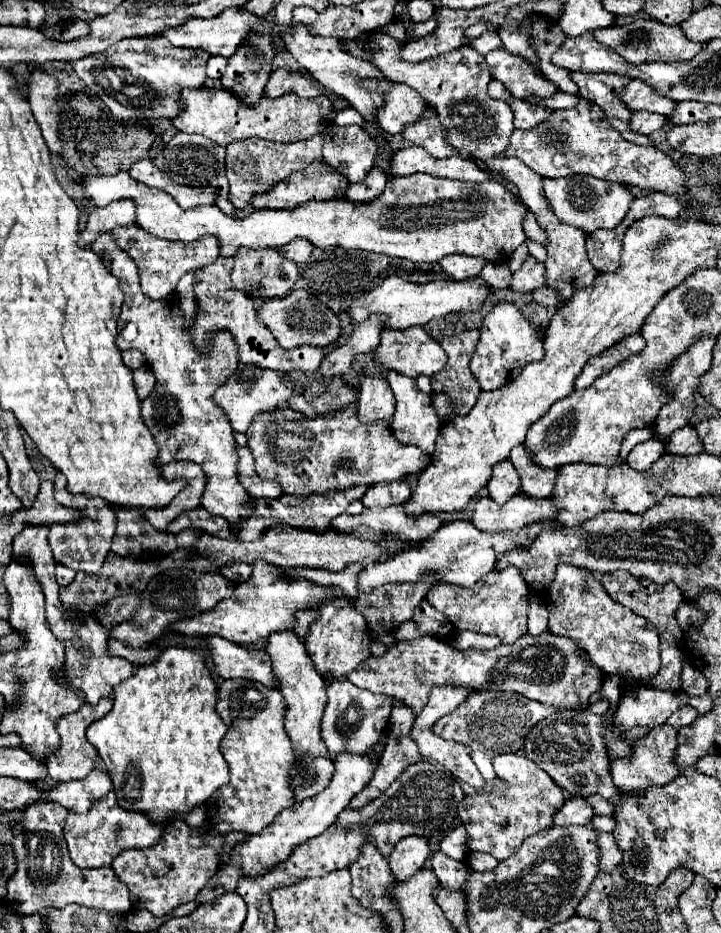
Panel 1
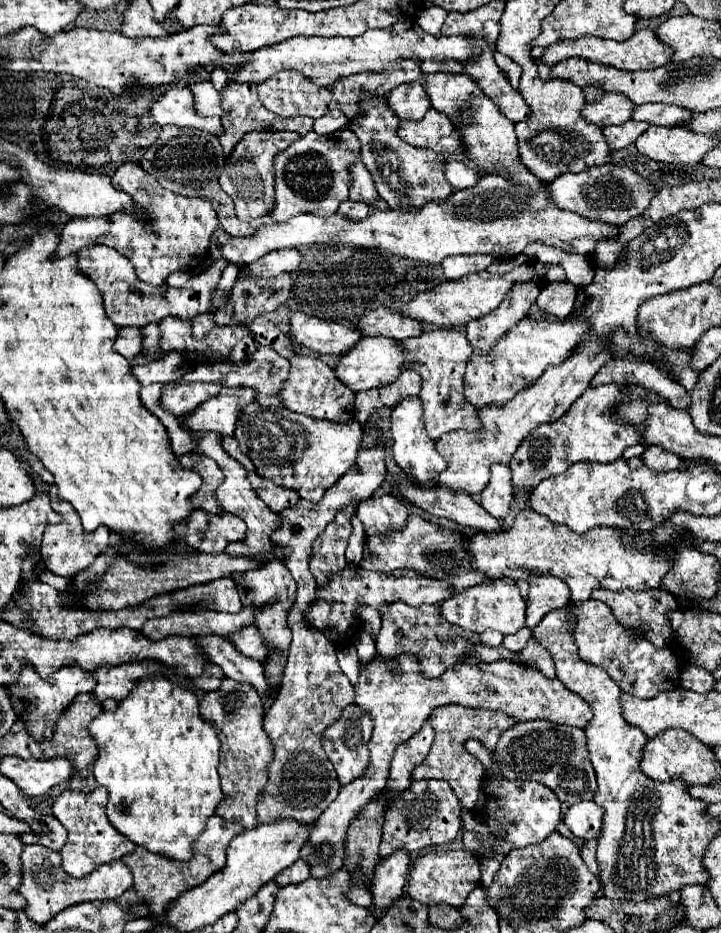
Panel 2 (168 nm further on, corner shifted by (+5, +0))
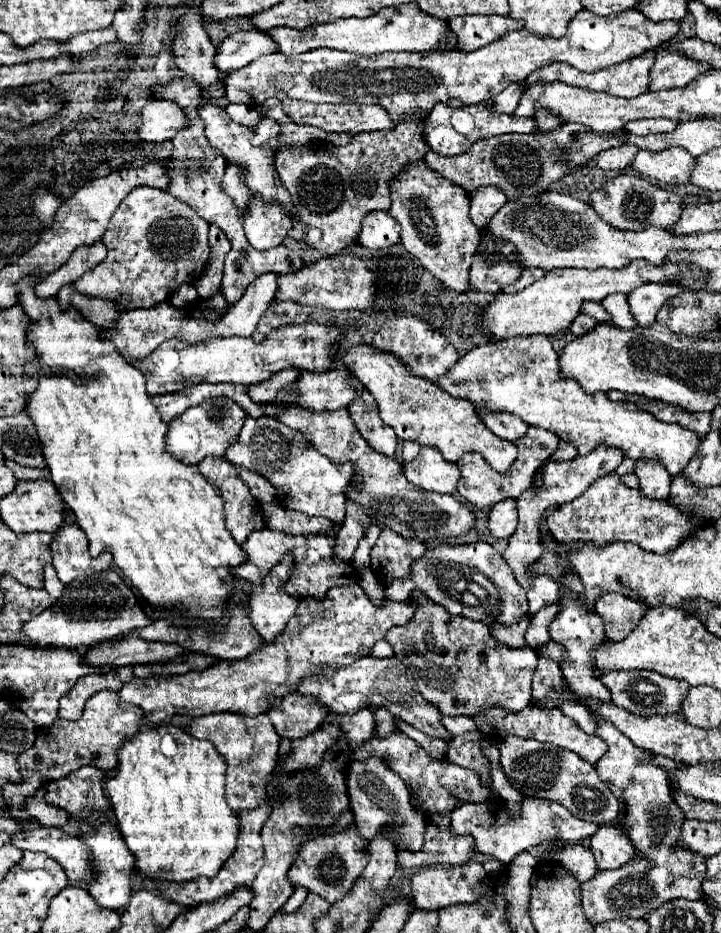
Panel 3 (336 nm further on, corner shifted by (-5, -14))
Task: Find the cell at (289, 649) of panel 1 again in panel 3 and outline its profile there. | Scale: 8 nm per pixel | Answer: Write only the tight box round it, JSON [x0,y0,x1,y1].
[250,556,298,642]

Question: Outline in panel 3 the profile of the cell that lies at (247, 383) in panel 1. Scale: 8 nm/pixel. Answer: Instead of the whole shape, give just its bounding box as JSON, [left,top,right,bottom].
[166,398,246,464]

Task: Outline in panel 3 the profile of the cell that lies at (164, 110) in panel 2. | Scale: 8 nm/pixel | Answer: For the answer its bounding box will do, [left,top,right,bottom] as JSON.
[138,100,188,142]

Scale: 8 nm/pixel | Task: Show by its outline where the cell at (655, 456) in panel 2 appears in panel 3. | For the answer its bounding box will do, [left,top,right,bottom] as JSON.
[634,460,672,500]

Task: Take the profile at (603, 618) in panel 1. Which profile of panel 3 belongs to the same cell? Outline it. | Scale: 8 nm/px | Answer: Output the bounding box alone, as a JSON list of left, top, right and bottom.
[602,670,688,716]

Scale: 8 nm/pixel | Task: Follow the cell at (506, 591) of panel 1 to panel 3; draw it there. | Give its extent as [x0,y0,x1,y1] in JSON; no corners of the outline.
[492,616,530,648]

